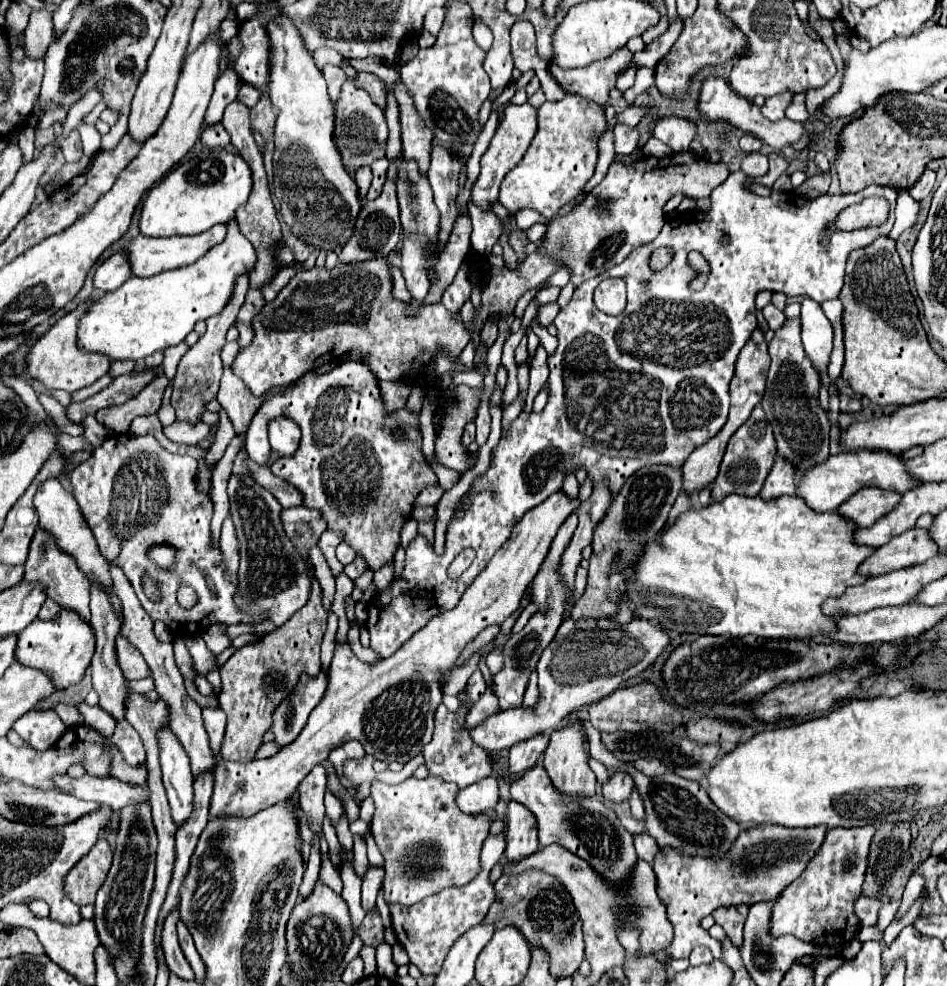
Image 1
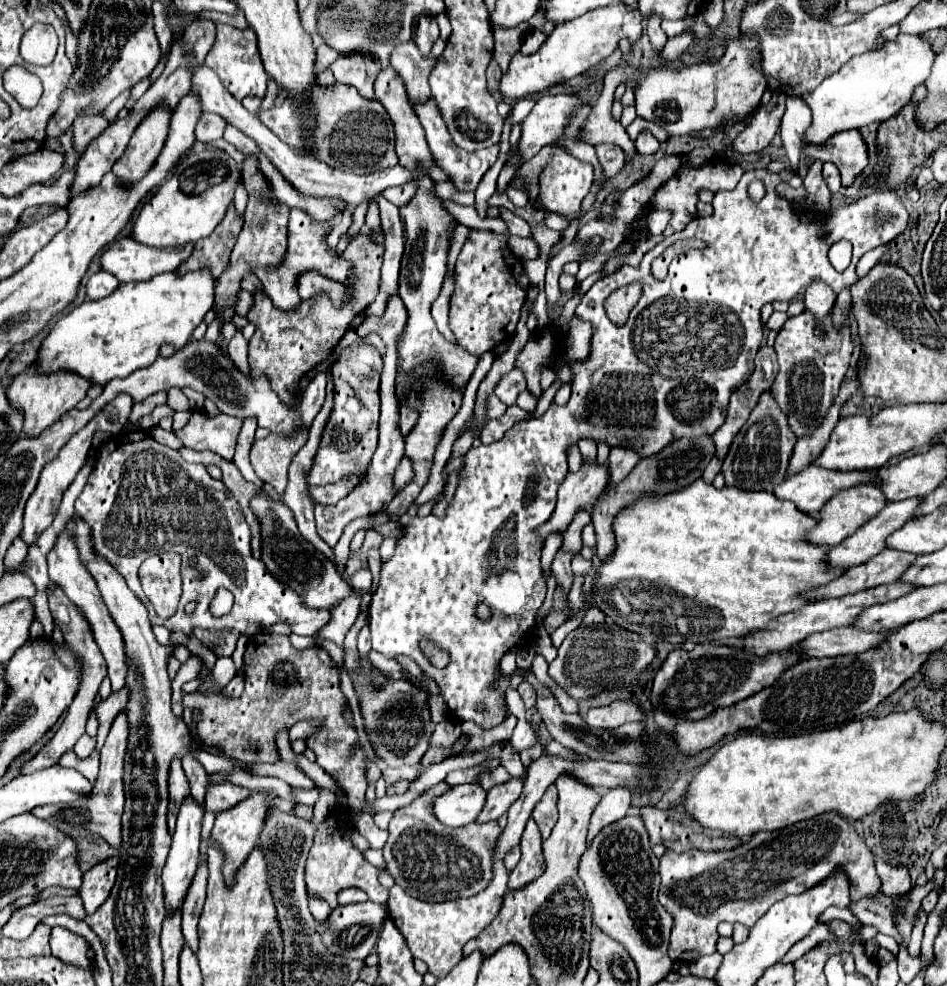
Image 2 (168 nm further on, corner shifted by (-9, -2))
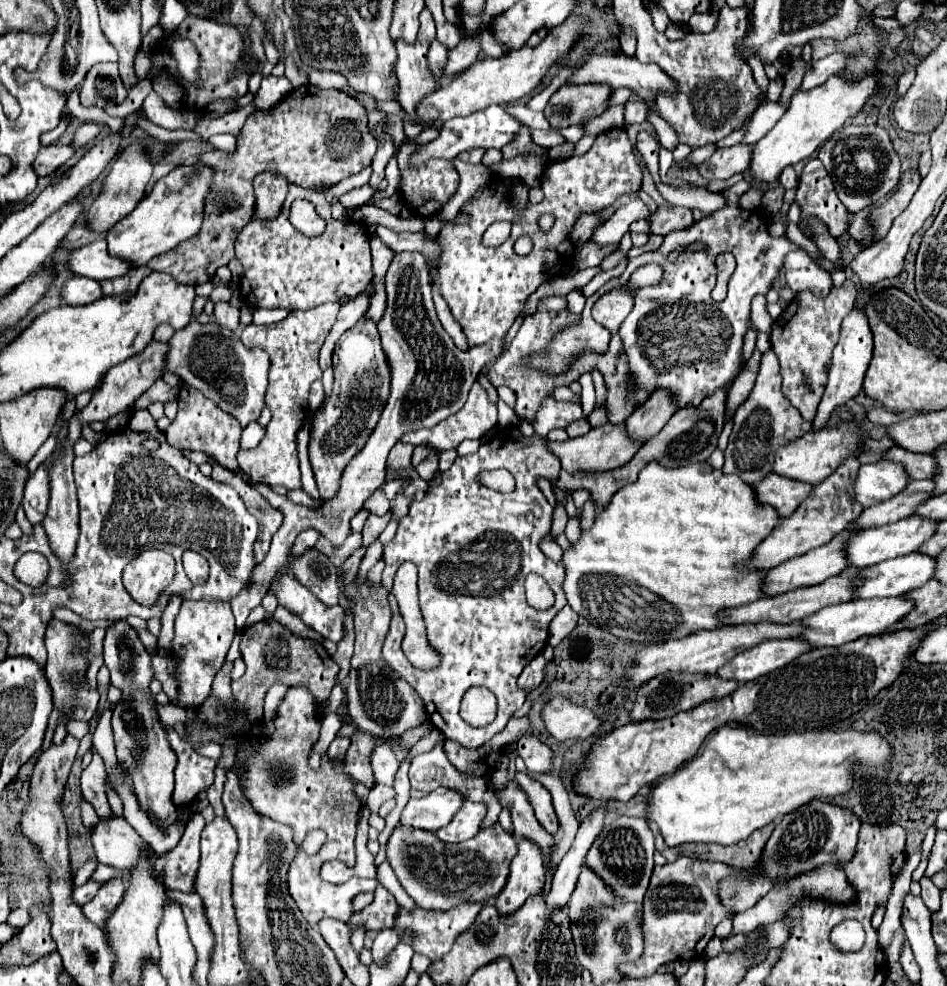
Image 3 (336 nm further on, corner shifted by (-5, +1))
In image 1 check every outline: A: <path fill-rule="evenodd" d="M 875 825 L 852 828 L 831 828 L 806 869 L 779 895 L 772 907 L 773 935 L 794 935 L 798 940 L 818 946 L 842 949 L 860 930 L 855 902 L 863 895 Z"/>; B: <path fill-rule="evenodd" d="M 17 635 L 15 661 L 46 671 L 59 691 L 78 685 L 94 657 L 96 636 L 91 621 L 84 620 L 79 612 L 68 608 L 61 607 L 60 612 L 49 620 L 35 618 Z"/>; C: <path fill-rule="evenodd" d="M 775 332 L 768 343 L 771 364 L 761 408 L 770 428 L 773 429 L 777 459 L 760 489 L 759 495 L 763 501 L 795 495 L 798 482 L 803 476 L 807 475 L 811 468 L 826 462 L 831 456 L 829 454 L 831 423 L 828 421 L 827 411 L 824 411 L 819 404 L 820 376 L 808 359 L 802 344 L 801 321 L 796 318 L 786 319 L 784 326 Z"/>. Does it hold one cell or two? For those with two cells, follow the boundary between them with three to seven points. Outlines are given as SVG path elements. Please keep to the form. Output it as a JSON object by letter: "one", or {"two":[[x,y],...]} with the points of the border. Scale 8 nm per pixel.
{"A":"one","B":"one","C":{"two":[[777,457],[782,458],[789,464],[794,471],[794,479],[797,482]]}}

